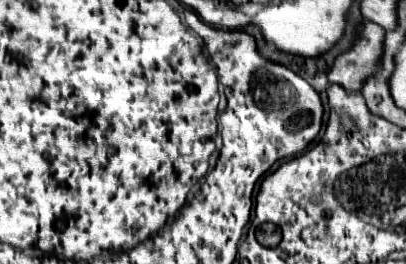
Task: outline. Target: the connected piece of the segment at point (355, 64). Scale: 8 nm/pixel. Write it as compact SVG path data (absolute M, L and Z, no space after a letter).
M364 20L360 26L362 40L358 40L350 52L336 58L328 78L332 84L346 88L346 92L360 92L366 76L374 76L378 72L378 56L382 56L382 36L384 28L378 24Z

